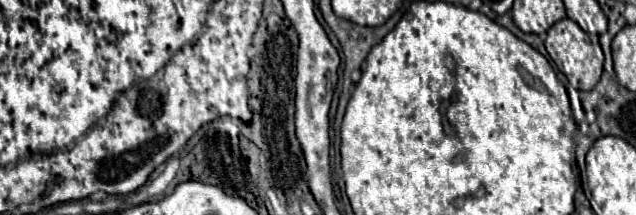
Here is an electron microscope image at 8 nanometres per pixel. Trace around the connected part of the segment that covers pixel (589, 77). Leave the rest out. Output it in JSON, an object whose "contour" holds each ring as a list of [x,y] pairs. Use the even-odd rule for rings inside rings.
{"contour":[[[562,19],[558,23],[554,23],[548,29],[548,37],[546,37],[546,51],[552,57],[552,61],[556,63],[556,67],[566,75],[568,83],[578,89],[578,91],[590,91],[596,87],[596,83],[600,81],[603,72],[604,54],[598,41],[598,37],[584,33],[572,19]]]}

